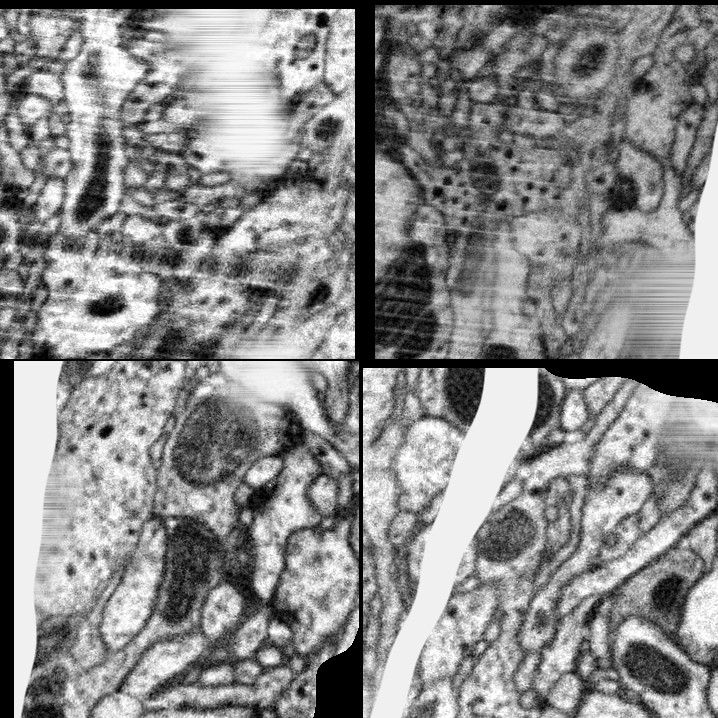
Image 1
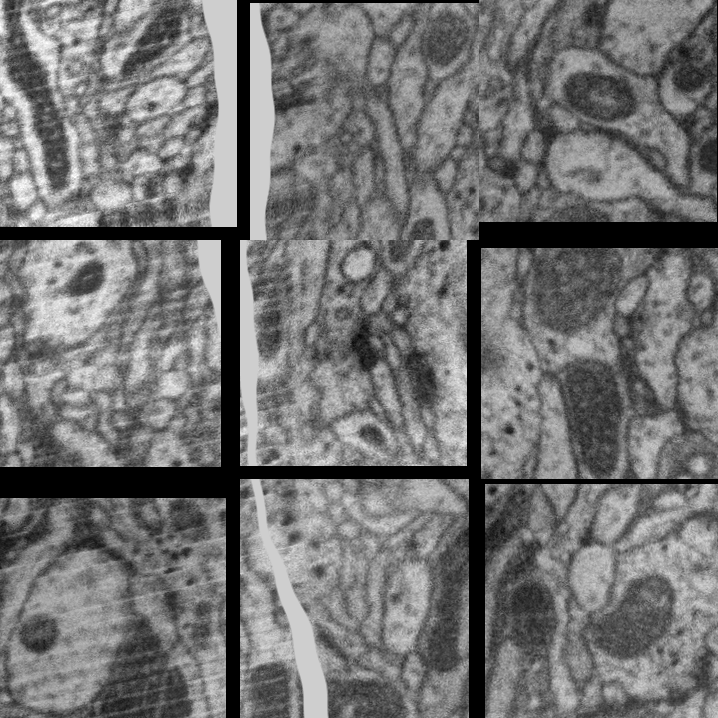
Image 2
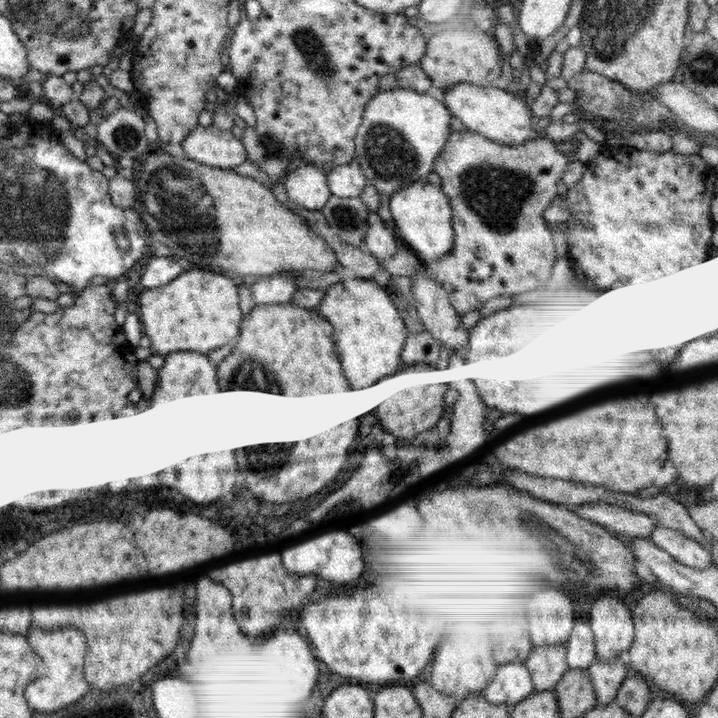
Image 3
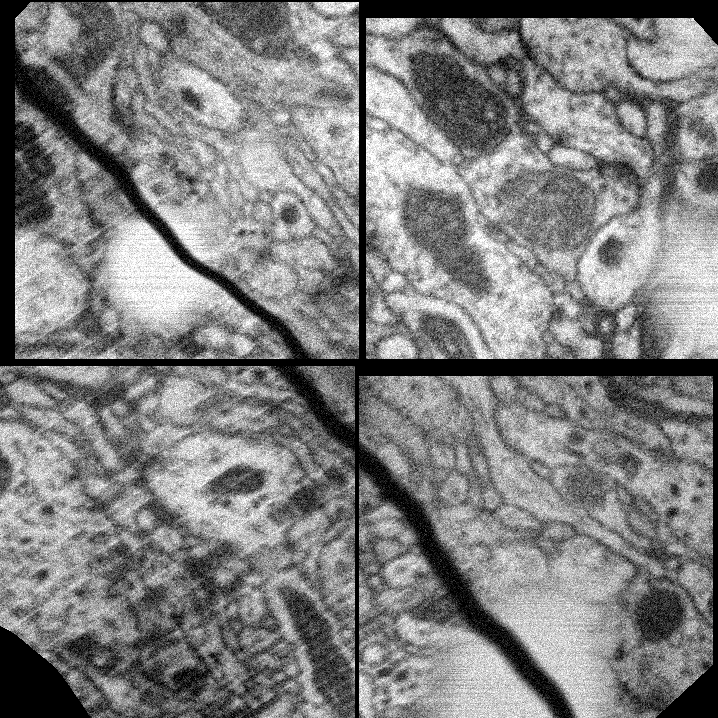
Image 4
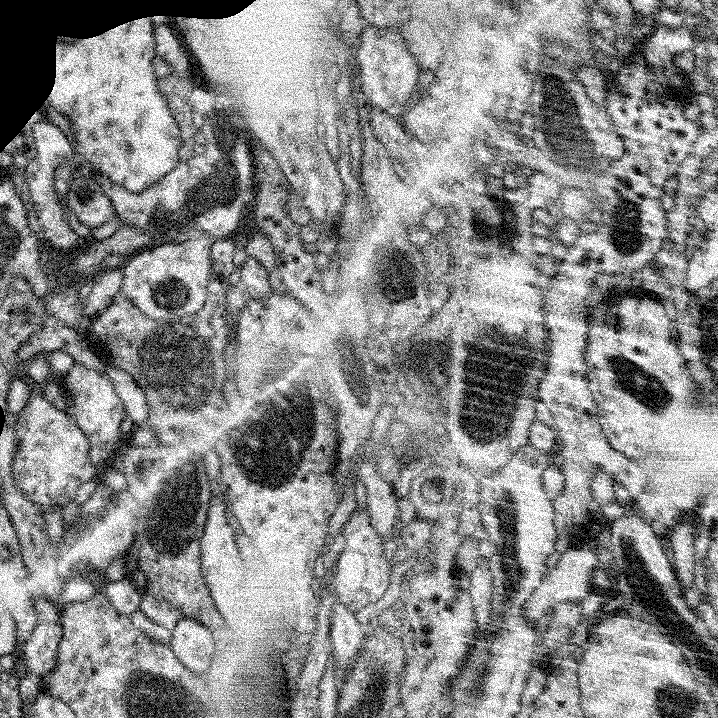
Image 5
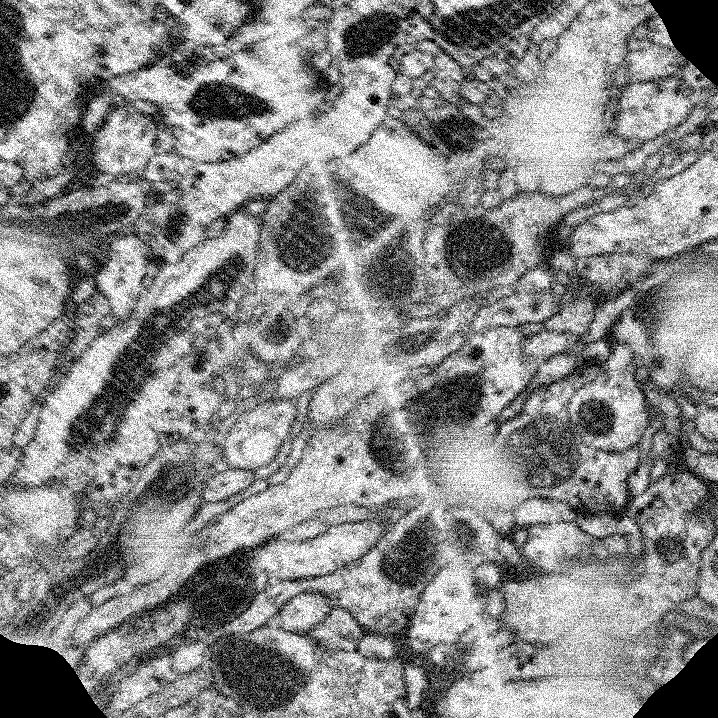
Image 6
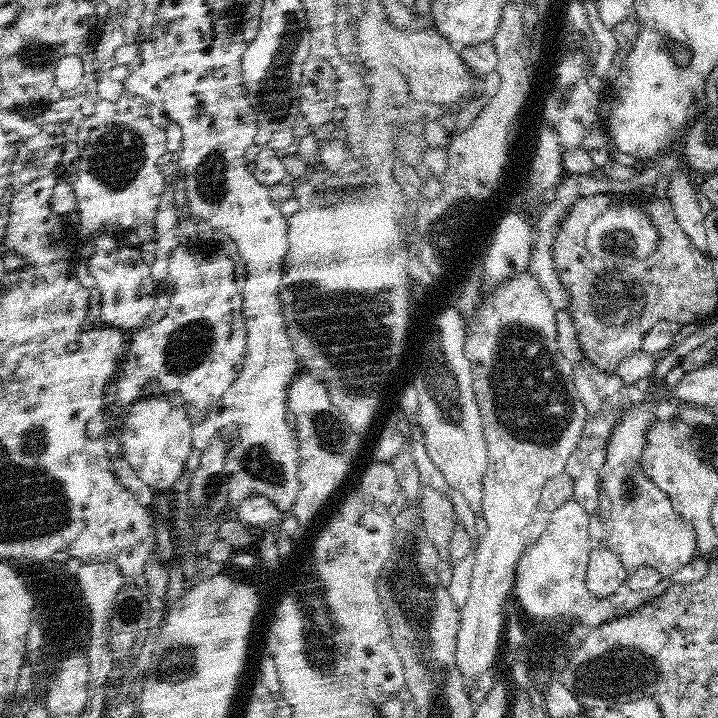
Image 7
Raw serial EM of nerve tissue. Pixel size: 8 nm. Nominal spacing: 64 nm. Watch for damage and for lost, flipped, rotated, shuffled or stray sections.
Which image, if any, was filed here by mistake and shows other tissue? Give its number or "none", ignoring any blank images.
3

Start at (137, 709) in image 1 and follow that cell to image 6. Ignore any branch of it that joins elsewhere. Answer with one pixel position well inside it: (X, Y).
(302, 613)

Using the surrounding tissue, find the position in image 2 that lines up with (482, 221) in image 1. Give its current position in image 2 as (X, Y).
(202, 573)

